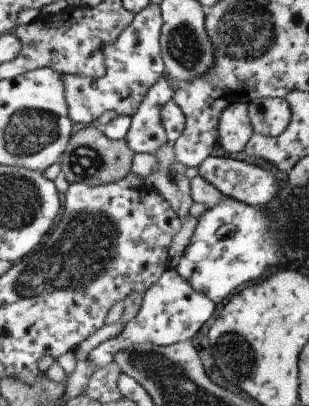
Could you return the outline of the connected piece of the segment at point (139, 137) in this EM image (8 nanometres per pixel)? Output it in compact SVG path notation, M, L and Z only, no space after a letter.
M169 76L161 77L151 87L146 98L142 100L141 106L137 107L136 113L132 116L132 125L125 140L136 153L154 154L158 148L161 148L163 144L169 141L166 128L162 121L162 106L174 98L174 91L171 82L169 82L167 78L169 78Z

